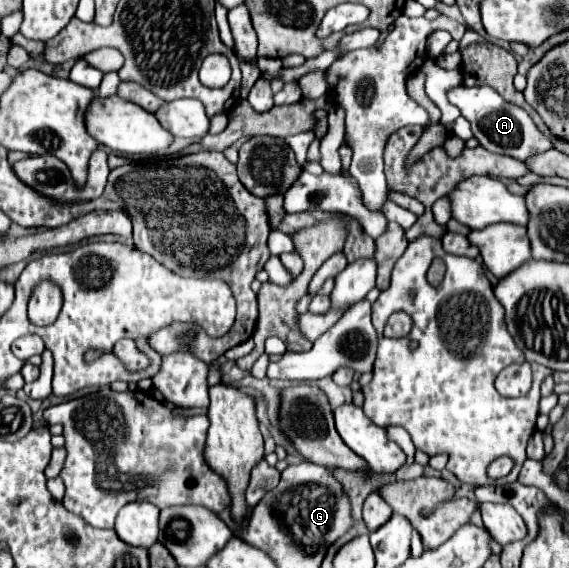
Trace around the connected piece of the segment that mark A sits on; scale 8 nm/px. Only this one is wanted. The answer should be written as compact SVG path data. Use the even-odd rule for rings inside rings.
M458 85L458 87L452 87L446 93L446 97L452 105L456 105L460 109L462 117L466 117L470 121L474 137L480 141L480 145L492 153L510 155L514 159L526 161L532 155L538 155L538 153L552 147L550 139L546 139L546 135L542 135L538 131L538 127L534 125L530 115L522 107L504 101L492 87Z

